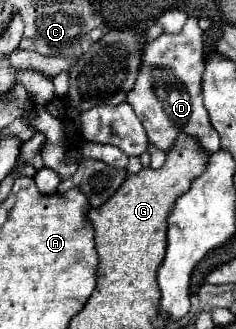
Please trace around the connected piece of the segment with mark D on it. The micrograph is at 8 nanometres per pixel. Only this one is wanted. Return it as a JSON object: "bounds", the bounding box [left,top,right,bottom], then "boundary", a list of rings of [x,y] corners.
{"bounds":[126,17,220,153],"boundary":[[[190,17],[184,29],[176,35],[162,33],[160,37],[146,41],[142,45],[142,69],[134,89],[126,93],[126,101],[132,105],[134,113],[142,121],[148,139],[162,151],[172,147],[176,135],[188,133],[200,139],[200,145],[216,153],[220,149],[220,139],[210,125],[208,111],[202,103],[202,71],[204,71],[204,49],[202,49],[202,29],[198,21]]]}

